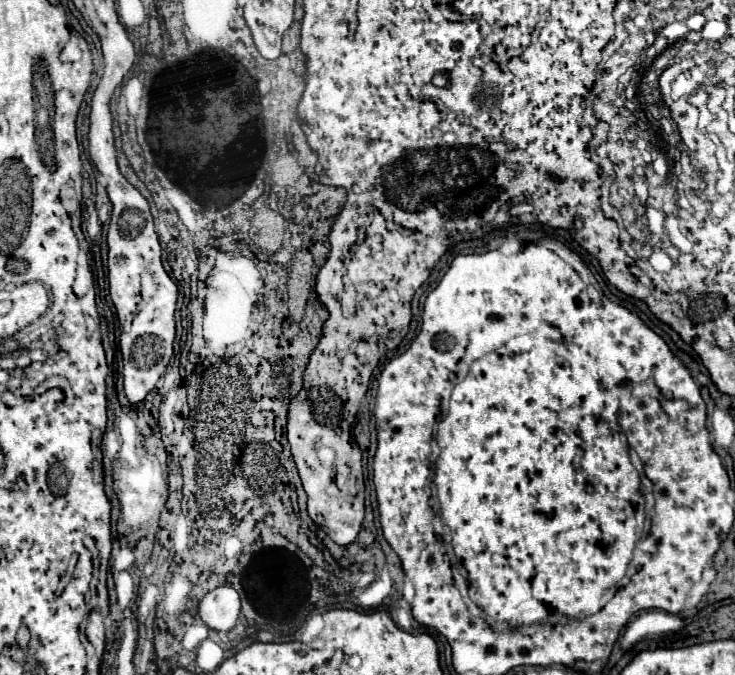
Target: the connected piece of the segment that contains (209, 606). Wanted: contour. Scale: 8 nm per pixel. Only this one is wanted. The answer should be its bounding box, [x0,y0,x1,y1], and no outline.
[198,586,240,632]

